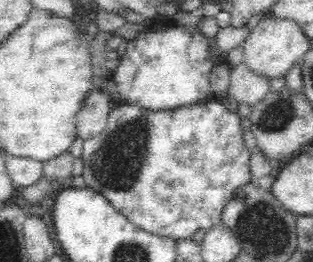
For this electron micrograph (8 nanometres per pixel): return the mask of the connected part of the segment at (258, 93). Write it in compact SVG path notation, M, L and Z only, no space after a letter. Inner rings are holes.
M243 60L239 65L231 67L230 85L226 93L229 99L238 104L253 107L270 90L271 79L267 74L253 70Z

